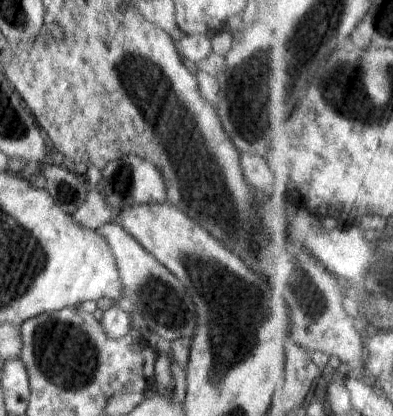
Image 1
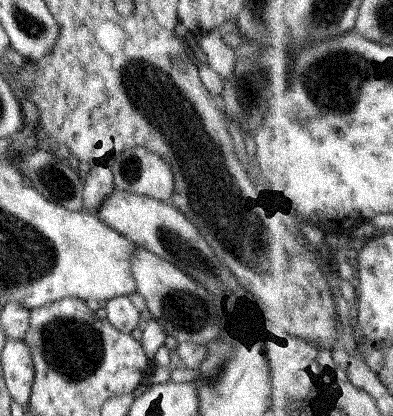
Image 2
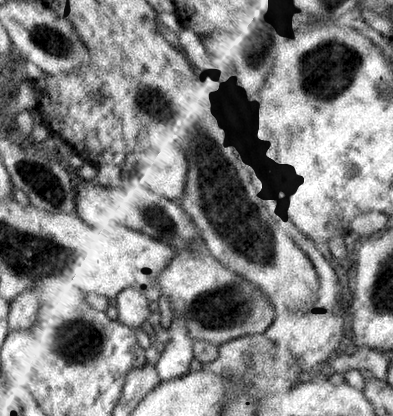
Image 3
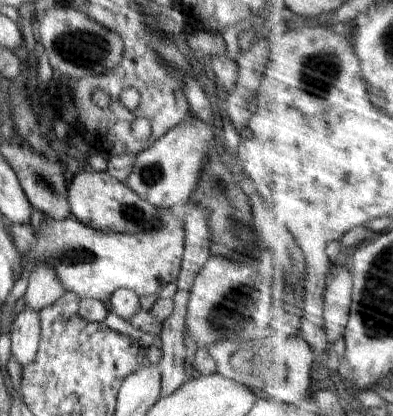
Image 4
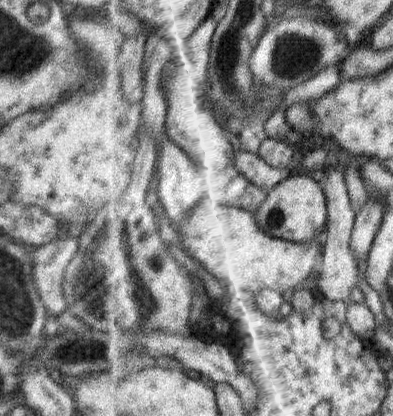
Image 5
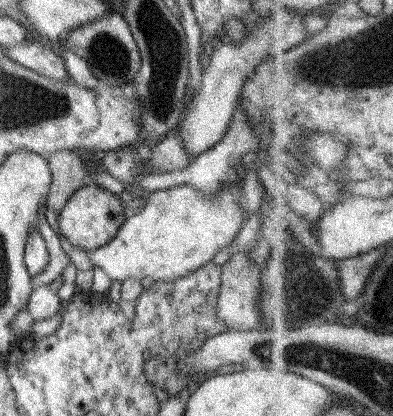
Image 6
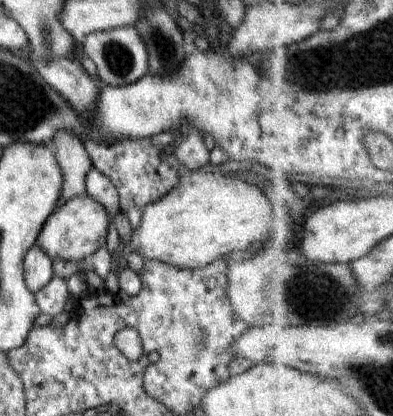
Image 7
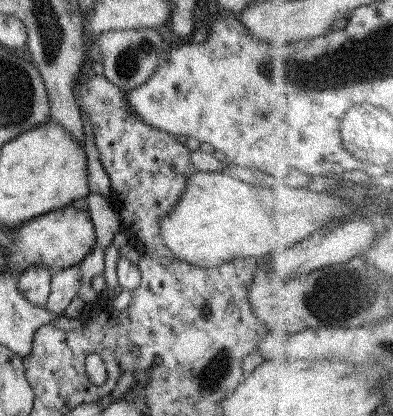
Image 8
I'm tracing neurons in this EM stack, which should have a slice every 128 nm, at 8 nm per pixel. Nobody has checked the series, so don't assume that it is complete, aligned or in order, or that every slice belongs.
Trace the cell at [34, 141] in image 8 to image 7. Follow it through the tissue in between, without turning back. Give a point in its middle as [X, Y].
[0, 216]

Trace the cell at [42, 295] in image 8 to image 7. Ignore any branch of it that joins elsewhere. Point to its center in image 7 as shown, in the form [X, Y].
[39, 271]

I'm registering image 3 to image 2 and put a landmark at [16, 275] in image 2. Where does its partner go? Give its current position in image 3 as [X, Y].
[13, 280]

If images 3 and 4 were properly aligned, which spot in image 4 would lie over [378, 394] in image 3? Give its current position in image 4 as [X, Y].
[375, 399]

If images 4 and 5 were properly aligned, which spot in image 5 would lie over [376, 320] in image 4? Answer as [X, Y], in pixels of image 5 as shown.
[15, 315]

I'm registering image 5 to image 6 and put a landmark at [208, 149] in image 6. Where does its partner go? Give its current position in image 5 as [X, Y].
[184, 144]

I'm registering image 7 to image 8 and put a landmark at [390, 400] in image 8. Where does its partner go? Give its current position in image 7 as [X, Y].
[390, 400]

